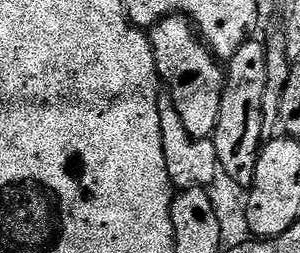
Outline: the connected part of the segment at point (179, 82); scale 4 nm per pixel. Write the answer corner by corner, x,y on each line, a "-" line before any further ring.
166,16
150,29
149,39
162,87
170,93
185,130
194,140
212,139
221,114
224,65
216,60
186,16

